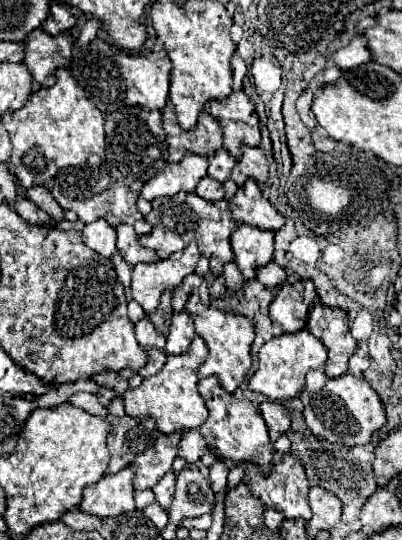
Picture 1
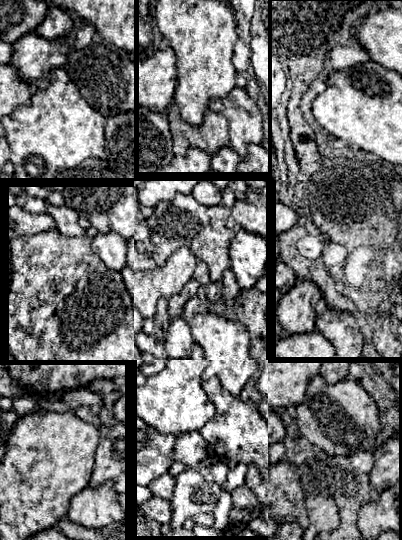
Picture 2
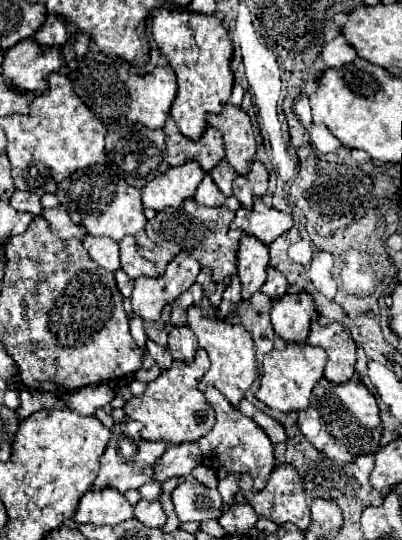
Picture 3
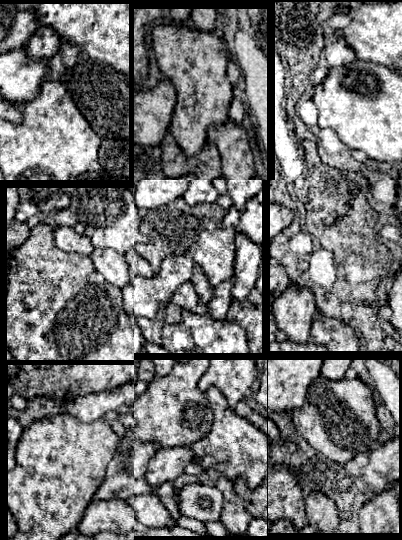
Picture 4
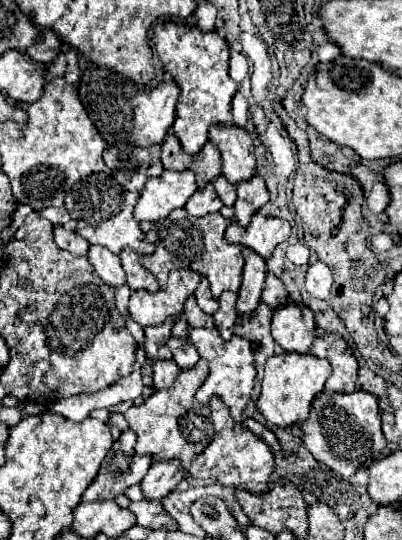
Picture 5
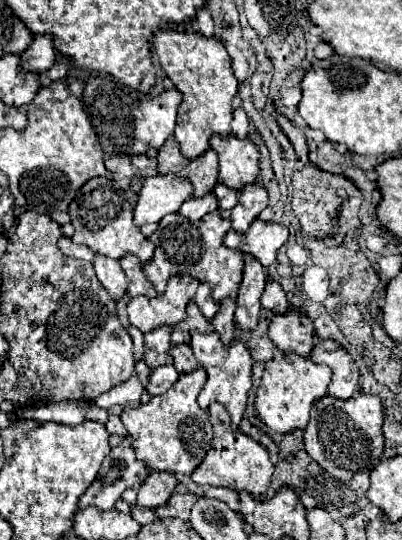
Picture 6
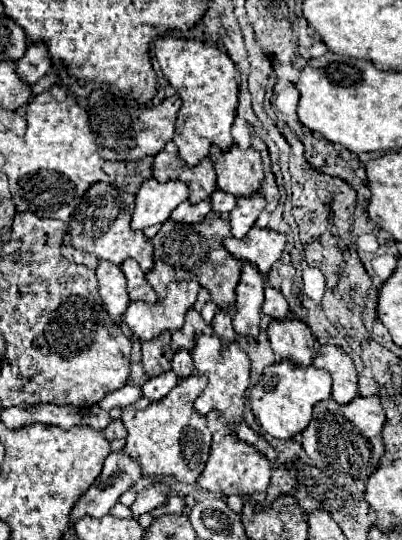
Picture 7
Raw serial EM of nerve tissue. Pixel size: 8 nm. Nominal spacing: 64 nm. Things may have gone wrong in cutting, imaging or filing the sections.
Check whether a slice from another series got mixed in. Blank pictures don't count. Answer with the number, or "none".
none

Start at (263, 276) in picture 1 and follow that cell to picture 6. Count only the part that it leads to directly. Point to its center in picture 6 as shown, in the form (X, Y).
(275, 299)

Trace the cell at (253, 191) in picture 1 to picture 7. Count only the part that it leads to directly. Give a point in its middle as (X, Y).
(263, 246)

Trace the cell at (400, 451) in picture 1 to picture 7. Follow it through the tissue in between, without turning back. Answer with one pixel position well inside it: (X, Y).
(394, 490)

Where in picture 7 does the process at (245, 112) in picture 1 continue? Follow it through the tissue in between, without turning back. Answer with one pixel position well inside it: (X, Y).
(240, 173)

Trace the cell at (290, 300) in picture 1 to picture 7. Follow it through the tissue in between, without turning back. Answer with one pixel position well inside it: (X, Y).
(292, 339)

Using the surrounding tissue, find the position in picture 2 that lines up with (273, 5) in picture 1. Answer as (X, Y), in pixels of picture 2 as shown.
(277, 6)

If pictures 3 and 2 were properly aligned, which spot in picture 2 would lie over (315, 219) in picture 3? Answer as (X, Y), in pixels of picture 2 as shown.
(323, 216)

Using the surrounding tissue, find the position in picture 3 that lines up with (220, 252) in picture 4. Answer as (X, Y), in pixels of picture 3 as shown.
(226, 260)

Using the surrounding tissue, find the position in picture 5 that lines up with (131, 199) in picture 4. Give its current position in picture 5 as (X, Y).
(125, 191)

